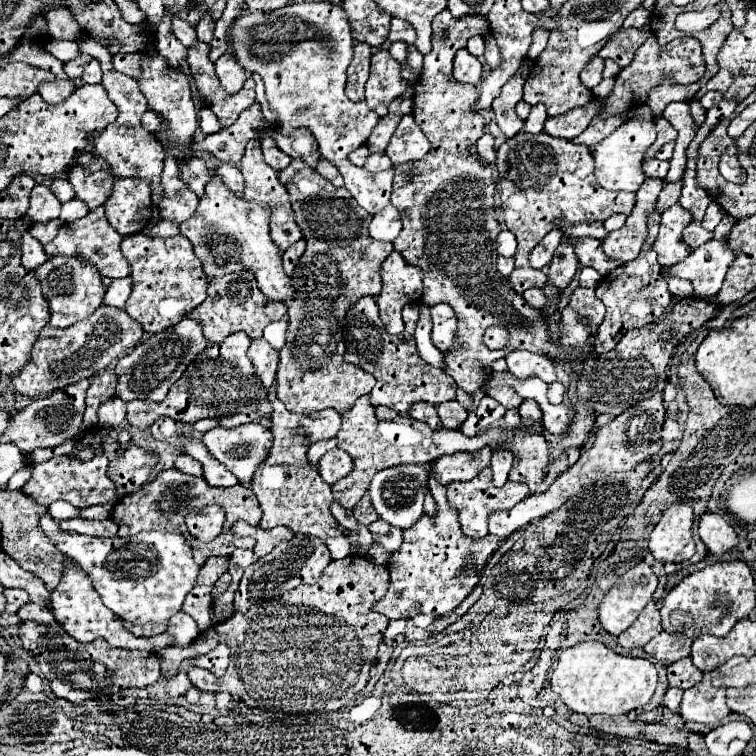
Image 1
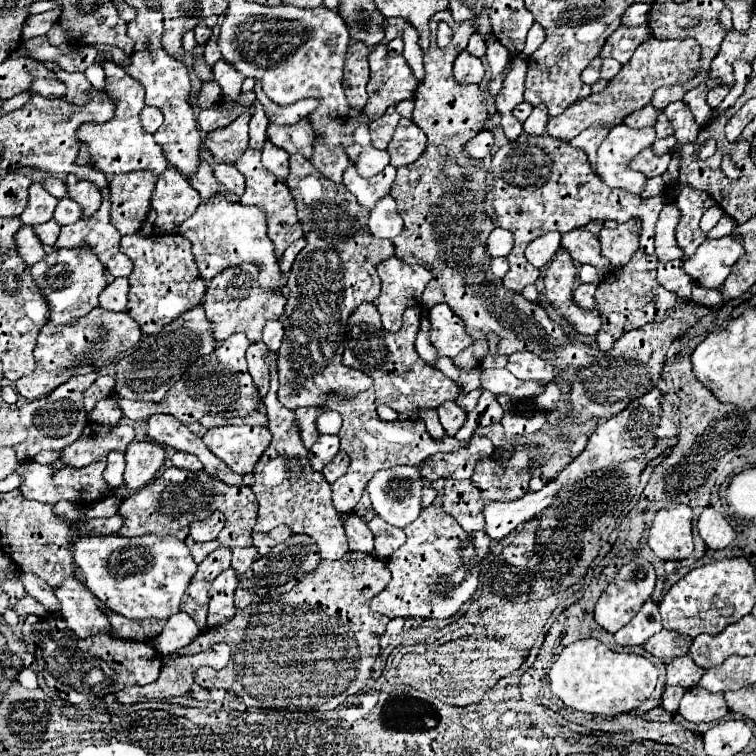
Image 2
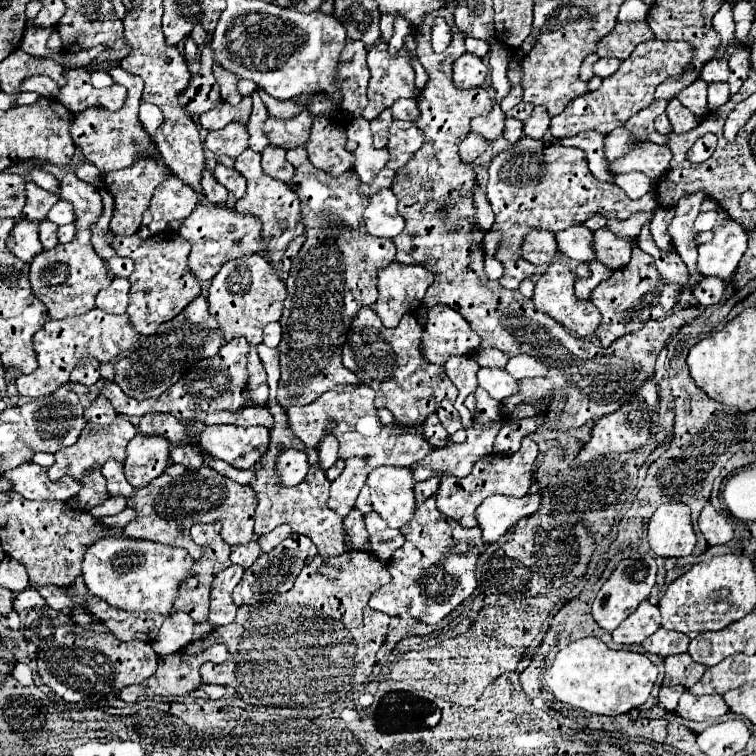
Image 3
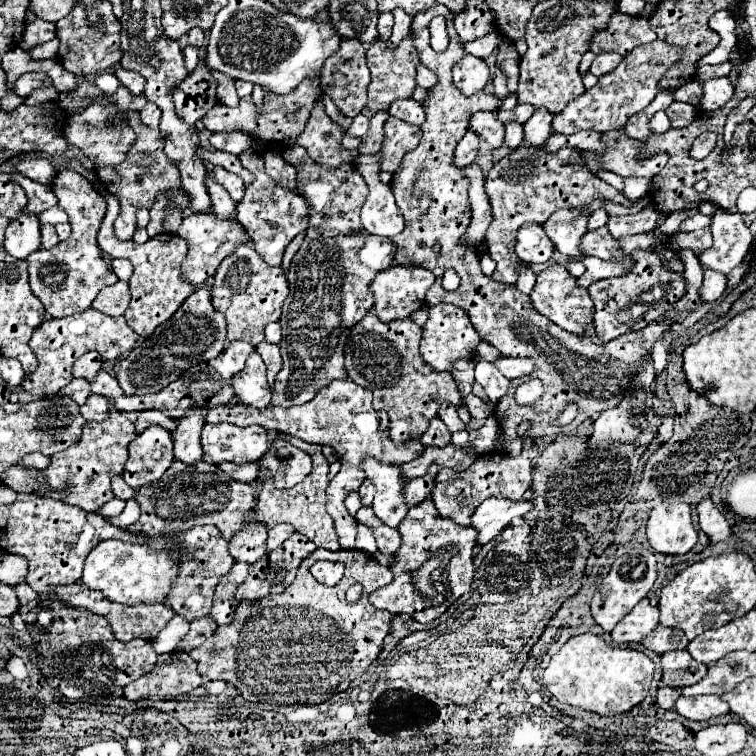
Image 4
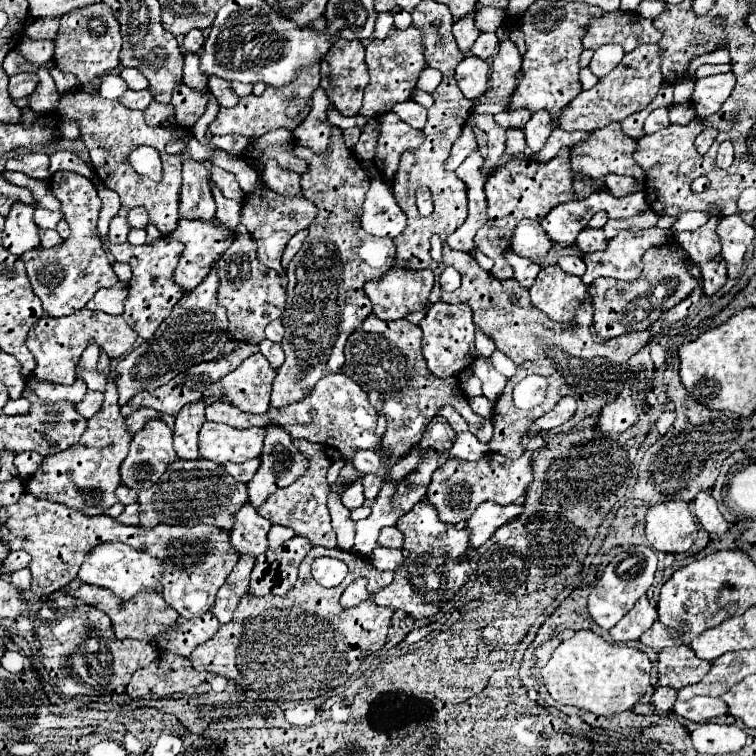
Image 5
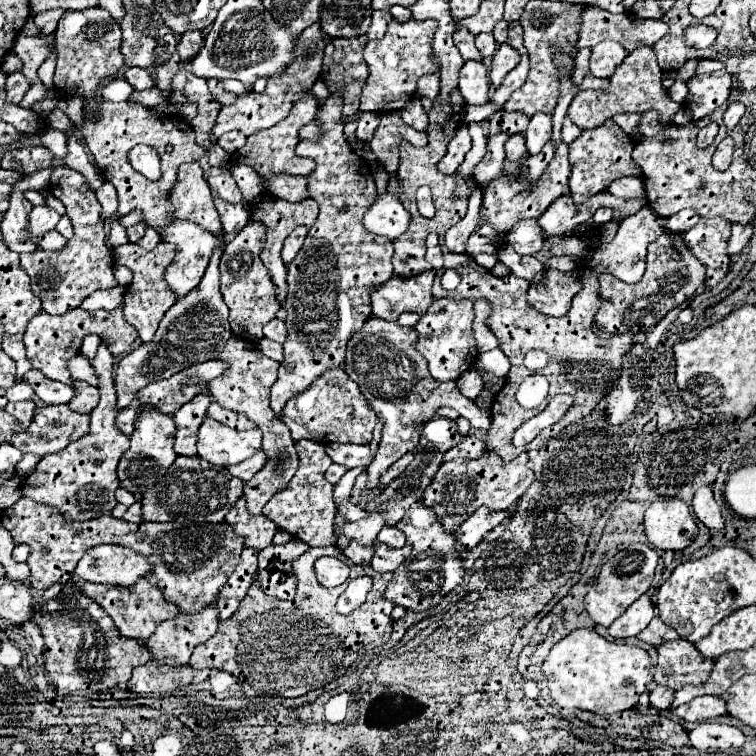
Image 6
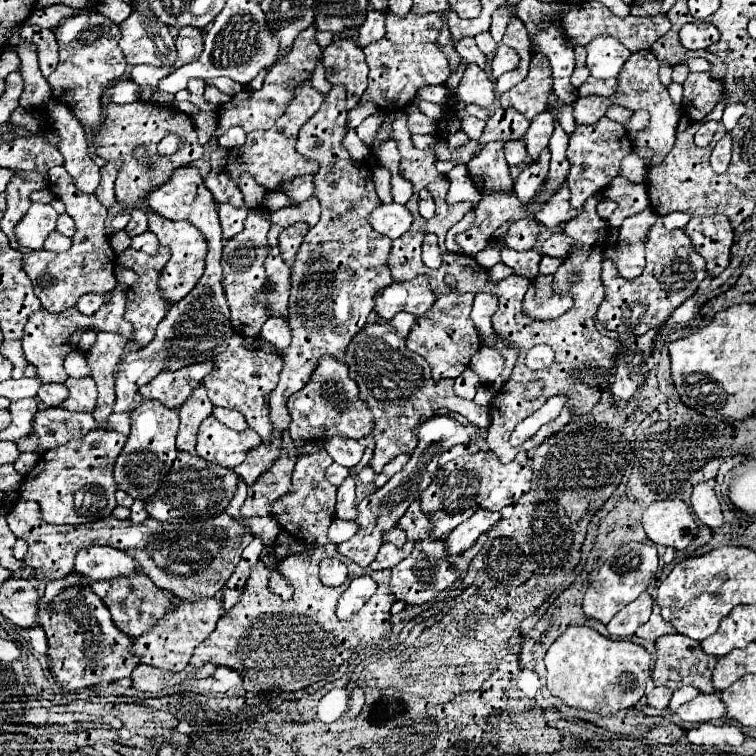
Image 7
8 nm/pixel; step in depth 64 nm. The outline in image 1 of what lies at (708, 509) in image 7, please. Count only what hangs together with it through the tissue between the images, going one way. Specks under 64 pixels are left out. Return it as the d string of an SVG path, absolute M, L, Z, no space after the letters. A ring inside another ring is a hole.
M704 512L700 516L698 534L712 554L724 554L726 550L738 544L738 536L734 528L720 514L714 512Z

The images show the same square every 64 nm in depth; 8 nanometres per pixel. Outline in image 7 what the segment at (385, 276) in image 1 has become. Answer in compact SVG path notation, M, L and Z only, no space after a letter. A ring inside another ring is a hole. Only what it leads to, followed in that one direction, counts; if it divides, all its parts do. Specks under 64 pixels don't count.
M416 276L408 282L392 282L388 288L376 294L374 312L384 318L392 318L396 312L410 312L422 316L438 296L432 292L426 276Z

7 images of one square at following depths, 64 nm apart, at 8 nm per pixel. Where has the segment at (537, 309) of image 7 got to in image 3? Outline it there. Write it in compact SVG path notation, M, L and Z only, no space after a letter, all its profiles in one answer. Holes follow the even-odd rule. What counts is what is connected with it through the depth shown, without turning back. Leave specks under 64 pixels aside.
M560 262L550 264L550 268L536 282L532 302L536 304L536 308L540 312L552 316L558 324L562 324L564 328L568 328L574 336L584 338L584 336L592 334L598 328L598 324L600 324L600 312L598 312L598 308L590 300L580 300L574 294L574 282L576 282L576 276L574 276L574 272L566 264L560 264Z

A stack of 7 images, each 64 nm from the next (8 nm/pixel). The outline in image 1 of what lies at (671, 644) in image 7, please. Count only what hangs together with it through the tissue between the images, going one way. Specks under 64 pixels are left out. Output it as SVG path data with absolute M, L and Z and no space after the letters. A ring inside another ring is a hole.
M682 658L668 666L668 684L682 690L696 686L702 680L702 672L692 664L692 658Z

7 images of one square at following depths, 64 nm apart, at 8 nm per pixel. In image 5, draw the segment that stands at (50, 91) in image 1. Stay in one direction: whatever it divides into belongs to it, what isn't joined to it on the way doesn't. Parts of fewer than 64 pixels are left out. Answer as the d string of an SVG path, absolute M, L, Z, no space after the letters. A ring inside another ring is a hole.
M14 74L10 76L10 84L8 84L8 94L12 100L30 96L34 92L34 88L38 86L38 76L36 74Z

